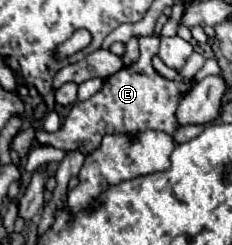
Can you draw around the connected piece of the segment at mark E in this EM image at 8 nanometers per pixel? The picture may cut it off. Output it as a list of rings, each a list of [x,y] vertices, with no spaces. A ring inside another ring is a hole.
[[[154,35],[138,37],[138,45],[140,45],[140,59],[134,65],[124,67],[118,73],[110,75],[104,81],[102,91],[96,93],[94,97],[72,105],[63,126],[56,133],[38,129],[36,141],[42,145],[64,149],[64,151],[80,149],[86,155],[100,145],[100,139],[104,133],[138,133],[144,129],[156,129],[156,131],[164,131],[172,135],[176,143],[184,143],[196,137],[204,129],[204,125],[178,127],[176,117],[174,117],[174,111],[182,99],[182,93],[188,91],[192,85],[182,83],[182,81],[170,81],[154,71],[152,57],[158,53],[160,37],[154,37]]]

